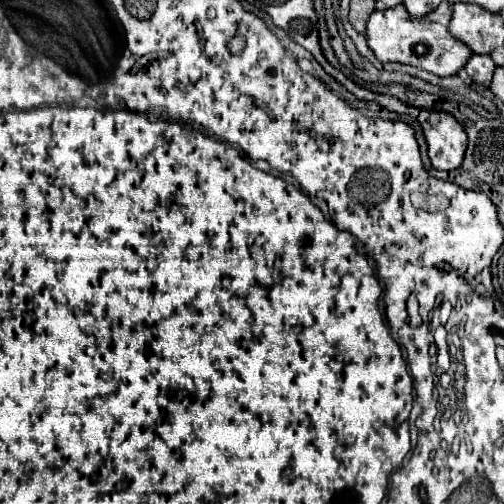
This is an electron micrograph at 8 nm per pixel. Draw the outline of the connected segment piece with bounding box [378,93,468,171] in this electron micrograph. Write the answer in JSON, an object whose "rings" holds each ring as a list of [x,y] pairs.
{"rings":[[[378,93],[378,103],[390,111],[396,111],[396,113],[406,113],[406,115],[410,113],[420,121],[426,141],[428,141],[430,161],[436,169],[452,171],[462,165],[468,137],[466,137],[464,127],[456,121],[456,117],[452,117],[446,111],[438,111],[438,123],[432,123],[430,109],[418,109],[418,107],[406,105],[392,95]]]}

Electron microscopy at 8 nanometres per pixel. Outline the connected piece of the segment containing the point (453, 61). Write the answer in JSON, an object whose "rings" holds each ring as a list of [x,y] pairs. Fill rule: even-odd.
{"rings":[[[448,1],[440,3],[438,9],[426,17],[412,17],[404,9],[404,5],[396,5],[392,9],[384,9],[384,11],[374,11],[372,17],[368,19],[368,29],[366,29],[368,47],[374,51],[374,55],[380,63],[396,61],[396,63],[414,65],[418,69],[430,71],[440,77],[456,75],[468,63],[472,49],[468,49],[462,41],[456,41],[448,33],[450,19],[452,19],[452,9],[450,9]]]}

